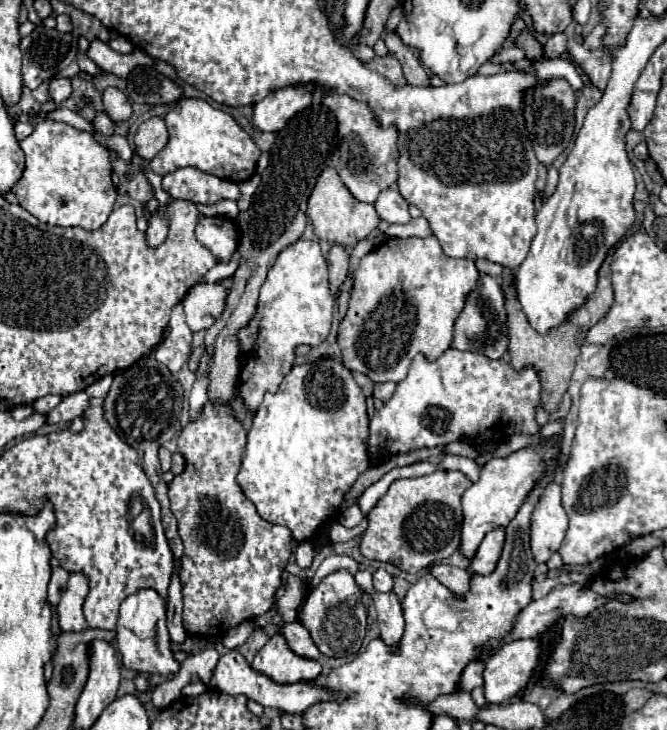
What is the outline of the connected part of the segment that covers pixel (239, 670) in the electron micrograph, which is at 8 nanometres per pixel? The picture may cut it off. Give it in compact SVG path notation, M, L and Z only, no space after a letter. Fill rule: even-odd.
M236 649L230 653L224 653L220 657L220 661L214 667L212 677L210 677L210 689L226 693L226 695L244 695L248 699L254 699L262 707L274 707L274 709L280 709L286 713L304 713L310 705L314 705L318 701L330 701L332 699L332 693L328 689L318 689L314 685L304 685L304 683L286 683L286 685L276 683L268 675L252 669L246 663L244 655Z

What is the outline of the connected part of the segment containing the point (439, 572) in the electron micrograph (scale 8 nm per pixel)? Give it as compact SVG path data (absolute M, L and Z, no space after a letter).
M434 565L430 567L430 573L444 583L450 591L454 591L454 595L464 595L470 587L470 573L460 569L460 567L452 567L452 565Z

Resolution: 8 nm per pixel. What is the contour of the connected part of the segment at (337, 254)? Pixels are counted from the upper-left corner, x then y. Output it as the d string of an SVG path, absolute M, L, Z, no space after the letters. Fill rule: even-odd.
M332 243L330 253L328 253L328 271L330 271L330 289L334 295L338 295L338 289L342 285L342 281L346 279L346 271L348 271L348 247Z

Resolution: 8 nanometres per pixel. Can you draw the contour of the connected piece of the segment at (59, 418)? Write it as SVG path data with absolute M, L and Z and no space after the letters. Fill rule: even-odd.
M86 391L70 393L48 413L48 423L70 423L76 417L84 417L84 411L88 407L90 407L90 397Z

